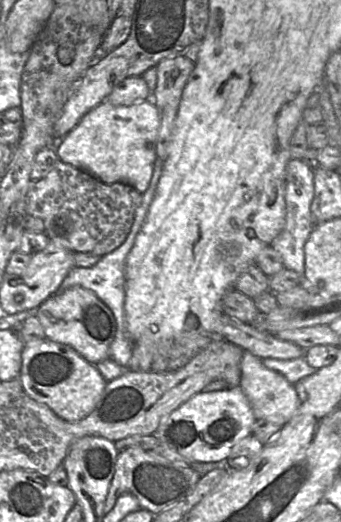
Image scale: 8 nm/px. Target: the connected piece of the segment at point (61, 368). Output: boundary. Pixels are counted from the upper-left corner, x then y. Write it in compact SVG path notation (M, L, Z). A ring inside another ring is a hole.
M49 339L25 343L18 380L30 398L47 405L58 417L68 422L76 422L89 415L94 410L107 384L96 366L86 361L72 347Z

